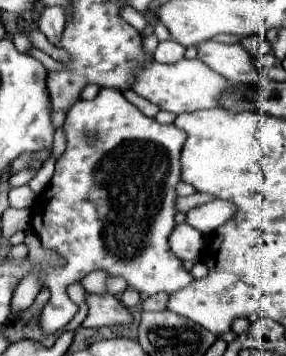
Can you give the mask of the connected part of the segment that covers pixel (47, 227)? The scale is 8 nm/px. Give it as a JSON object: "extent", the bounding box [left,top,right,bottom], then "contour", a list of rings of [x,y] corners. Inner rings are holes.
{"extent":[31,89,193,335],"contour":[[[101,89],[97,97],[91,101],[79,99],[67,111],[63,129],[65,129],[67,149],[55,165],[55,175],[47,187],[49,191],[43,197],[39,197],[43,207],[37,207],[37,201],[31,207],[31,227],[39,235],[39,241],[43,243],[43,247],[57,251],[67,261],[67,265],[61,269],[41,271],[43,287],[49,287],[51,291],[51,301],[47,301],[39,319],[39,327],[43,329],[45,335],[53,335],[73,319],[73,315],[77,313],[77,305],[73,301],[67,301],[65,289],[69,283],[81,281],[91,271],[105,271],[107,275],[123,277],[129,283],[129,287],[133,287],[145,297],[157,293],[171,295],[193,281],[191,273],[183,269],[179,257],[175,257],[175,253],[171,253],[169,247],[169,235],[175,227],[175,213],[177,213],[175,187],[177,183],[181,183],[179,155],[187,137],[185,131],[177,129],[175,125],[159,125],[153,117],[145,117],[133,103],[129,103],[123,97],[119,89]],[[89,131],[95,133],[93,143],[89,143],[85,137]],[[93,175],[95,175],[95,185],[107,191],[109,213],[105,217],[99,215],[99,211],[87,197],[89,189],[93,187]]]}

